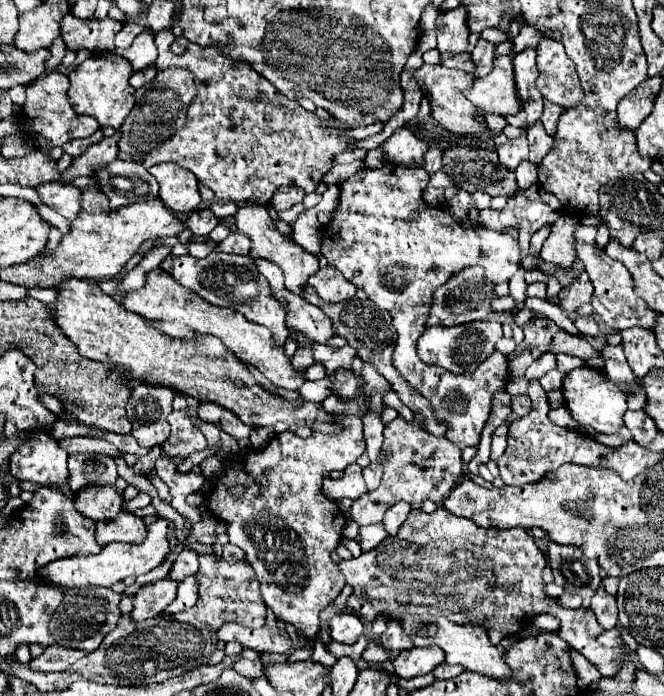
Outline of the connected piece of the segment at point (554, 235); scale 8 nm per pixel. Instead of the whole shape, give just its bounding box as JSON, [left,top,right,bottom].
[543,215,579,269]

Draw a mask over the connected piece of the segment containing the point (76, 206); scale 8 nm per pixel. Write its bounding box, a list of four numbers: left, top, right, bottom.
[37,183,83,221]

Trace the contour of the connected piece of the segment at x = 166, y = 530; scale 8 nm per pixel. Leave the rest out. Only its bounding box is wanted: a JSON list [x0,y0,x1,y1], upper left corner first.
[39,517,175,587]

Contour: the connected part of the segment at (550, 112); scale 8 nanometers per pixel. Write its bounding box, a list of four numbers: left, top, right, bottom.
[541,99,565,135]

